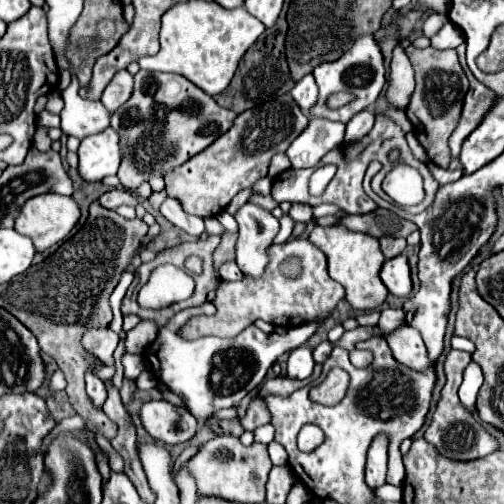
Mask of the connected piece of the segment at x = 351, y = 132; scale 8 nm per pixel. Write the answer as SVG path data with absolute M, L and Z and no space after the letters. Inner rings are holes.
M362 110L358 114L354 114L354 118L346 124L346 134L344 134L344 144L352 144L352 142L358 142L362 140L370 128L374 126L374 120L376 120L376 114L372 110Z

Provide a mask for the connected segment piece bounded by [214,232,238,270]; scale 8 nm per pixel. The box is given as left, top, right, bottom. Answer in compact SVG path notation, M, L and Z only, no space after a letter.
M228 232L222 234L222 242L220 242L220 246L216 248L216 252L214 252L216 270L220 268L220 264L224 264L224 262L228 262L228 260L234 260L234 244L236 244L236 236L238 236L238 234L228 234Z

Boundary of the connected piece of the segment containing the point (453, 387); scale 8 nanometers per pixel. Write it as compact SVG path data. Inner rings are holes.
M450 350L448 356L446 356L446 362L444 362L444 372L446 372L446 386L442 390L442 400L437 403L436 412L434 412L434 418L432 418L432 424L428 426L428 430L424 432L424 440L434 444L438 448L440 454L448 456L448 458L454 458L454 460L476 460L476 458L484 458L492 452L498 450L498 442L496 438L492 438L480 422L476 422L472 418L472 414L460 404L458 400L458 389L462 384L462 372L464 368L472 362L470 354L468 352L462 352L462 350Z

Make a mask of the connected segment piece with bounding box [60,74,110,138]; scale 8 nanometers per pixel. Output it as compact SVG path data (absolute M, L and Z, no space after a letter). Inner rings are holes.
M72 74L72 84L62 92L64 98L64 110L62 110L62 130L68 136L76 136L76 138L86 138L90 134L98 134L102 130L106 130L110 126L110 112L102 106L102 102L90 102L78 96L78 84L74 82L74 74Z

